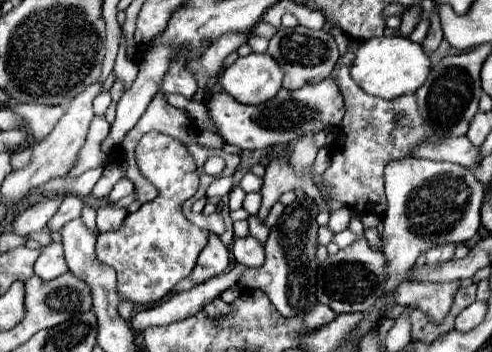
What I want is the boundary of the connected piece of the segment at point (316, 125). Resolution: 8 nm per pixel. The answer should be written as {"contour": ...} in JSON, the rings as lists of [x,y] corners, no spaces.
{"contour":[[[326,78],[314,86],[304,86],[296,92],[288,92],[282,88],[278,96],[274,96],[270,102],[264,102],[258,106],[242,106],[240,102],[234,102],[230,94],[216,92],[206,100],[206,108],[218,134],[228,144],[236,144],[242,150],[288,144],[292,140],[302,138],[310,130],[324,130],[330,124],[338,126],[344,116],[344,102],[332,78]]]}

